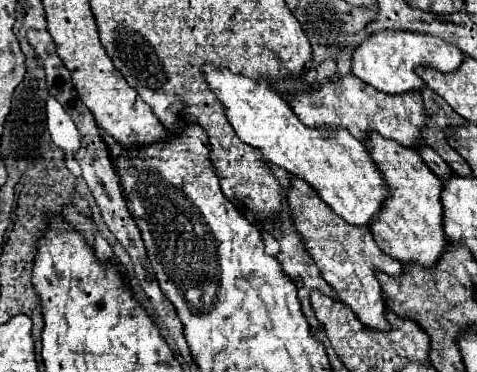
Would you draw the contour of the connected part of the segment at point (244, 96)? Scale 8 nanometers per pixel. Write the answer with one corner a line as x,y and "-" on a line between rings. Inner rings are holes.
205,67
205,79
207,79
209,87
221,99
221,103
225,107
225,115
243,143
261,149
263,157
269,163
275,163
275,165
287,169
291,175
309,183
319,193
319,197
337,215
341,215
349,225
365,227
365,229
371,227
373,217
383,209
383,205
387,201
389,187
383,181
383,173
379,171
379,167
371,159
371,153
367,151
367,147
361,141
351,137
351,133
343,133
341,129
339,129
339,133
323,133
323,129
307,129
299,121
299,117
293,113
293,109
287,105
287,101
283,101
283,97
279,97
269,87
267,81
253,81
243,75
231,73
229,69
215,69
215,67

